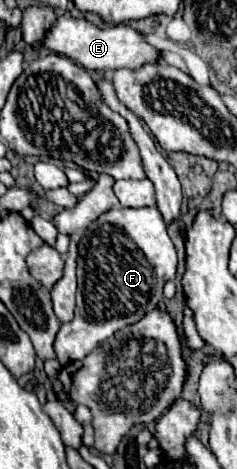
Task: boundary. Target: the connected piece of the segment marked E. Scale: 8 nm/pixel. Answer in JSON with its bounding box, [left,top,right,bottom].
[41,16,159,72]

